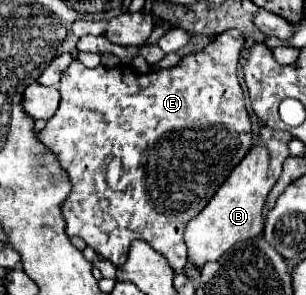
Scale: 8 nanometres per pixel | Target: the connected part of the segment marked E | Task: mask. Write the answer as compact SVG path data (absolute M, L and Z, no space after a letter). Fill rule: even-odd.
M228 29L204 51L190 53L182 57L176 67L156 73L138 73L128 69L128 65L98 65L88 69L82 63L72 61L60 79L60 107L38 133L38 139L58 155L60 165L72 181L72 193L62 209L66 233L70 237L82 237L86 245L116 267L126 261L130 243L142 239L164 255L178 275L184 273L186 245L182 233L186 223L206 207L232 169L254 145L252 123L236 75L244 43L246 41L238 29ZM116 193L126 193L120 195L126 199L114 199Z

